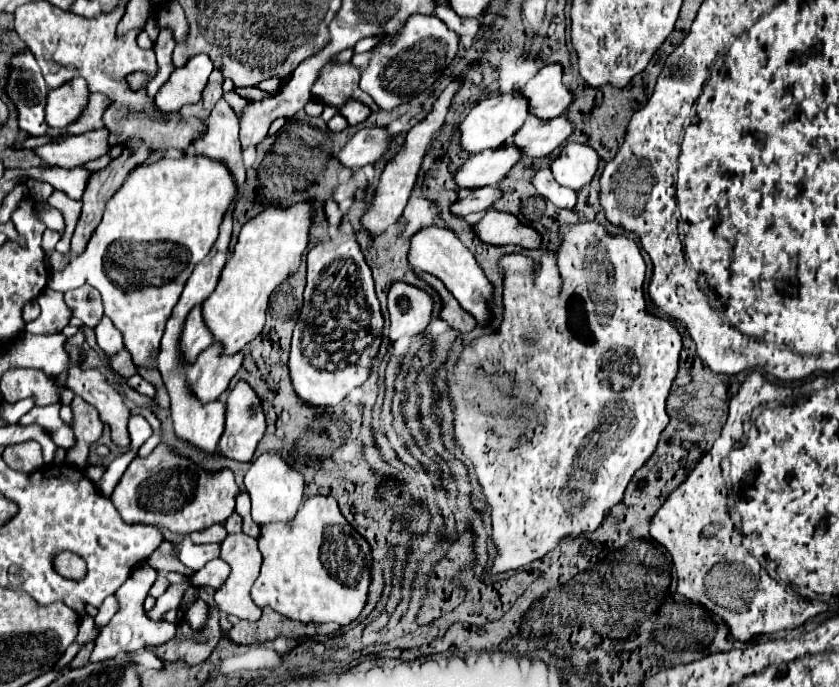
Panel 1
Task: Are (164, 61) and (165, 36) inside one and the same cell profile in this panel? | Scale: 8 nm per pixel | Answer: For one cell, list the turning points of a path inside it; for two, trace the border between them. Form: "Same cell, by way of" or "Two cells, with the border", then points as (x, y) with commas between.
Same cell, by way of (160, 51)

